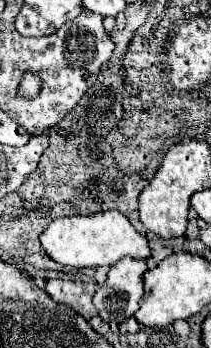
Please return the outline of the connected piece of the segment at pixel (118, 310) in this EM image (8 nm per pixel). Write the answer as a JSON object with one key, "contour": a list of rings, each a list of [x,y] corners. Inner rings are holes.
{"contour":[[[123,257],[117,261],[103,285],[97,287],[93,303],[99,311],[99,317],[107,323],[125,323],[133,317],[139,301],[143,297],[143,273],[147,263],[141,259]]]}

